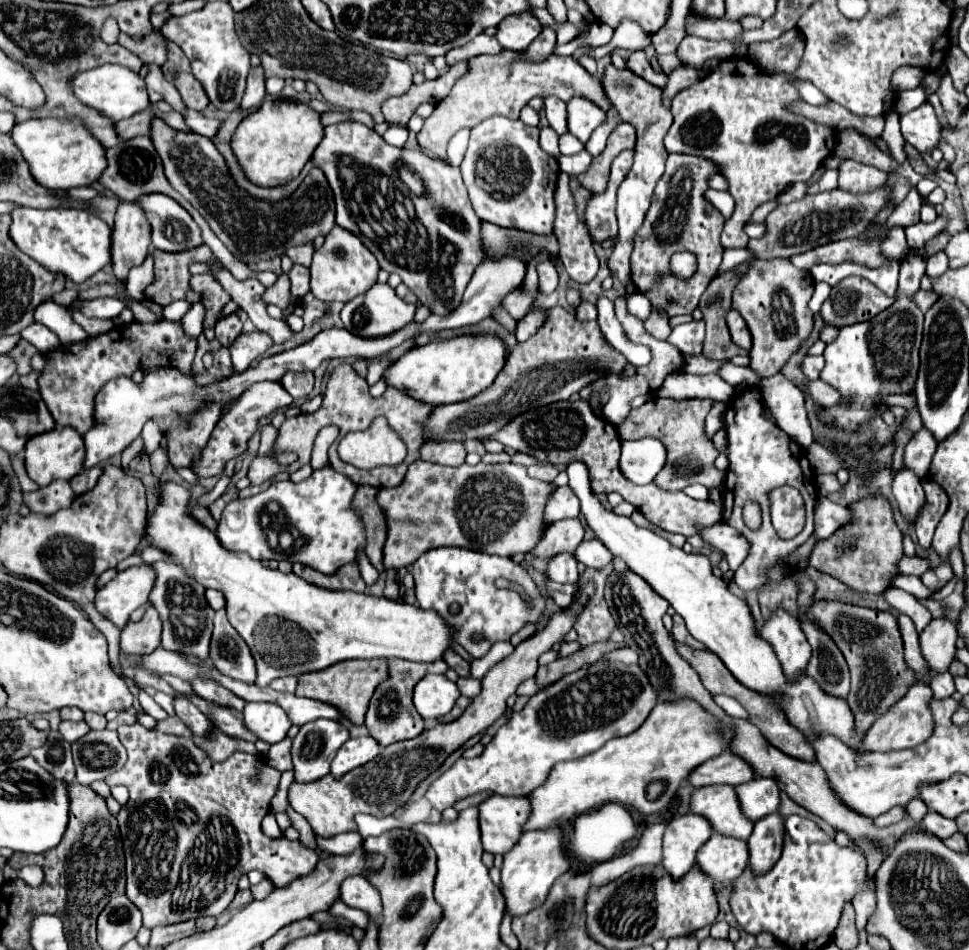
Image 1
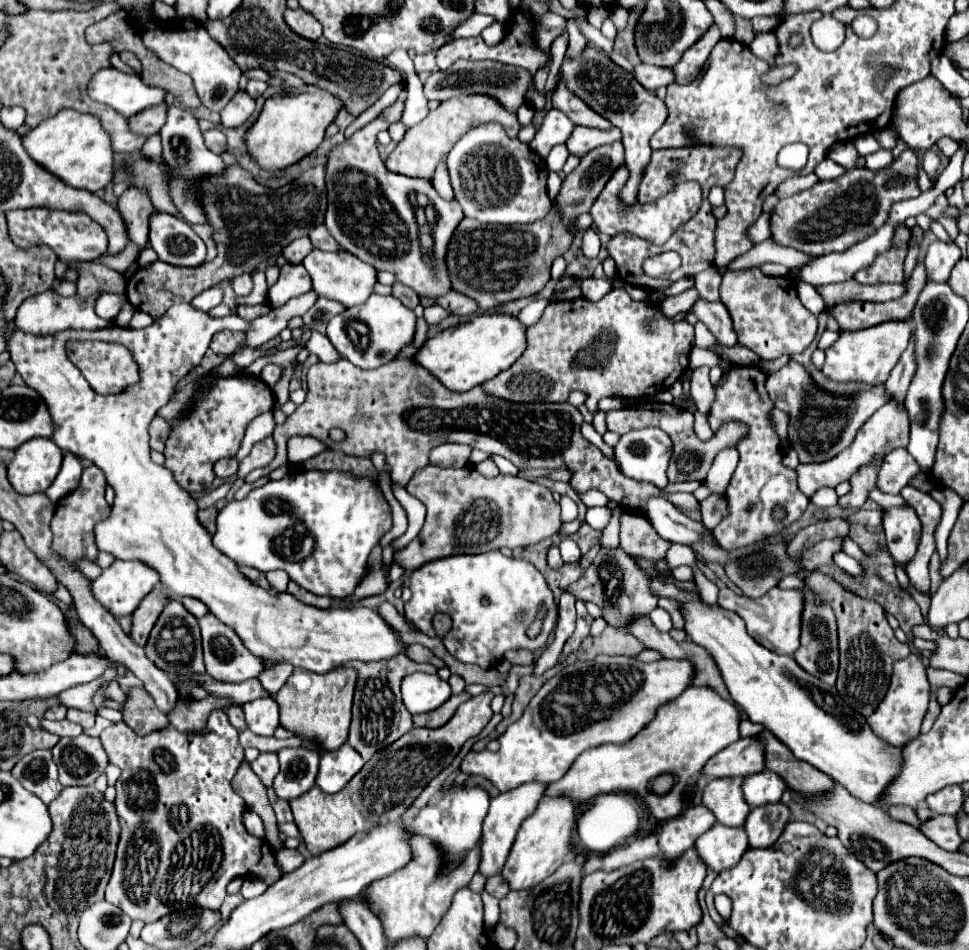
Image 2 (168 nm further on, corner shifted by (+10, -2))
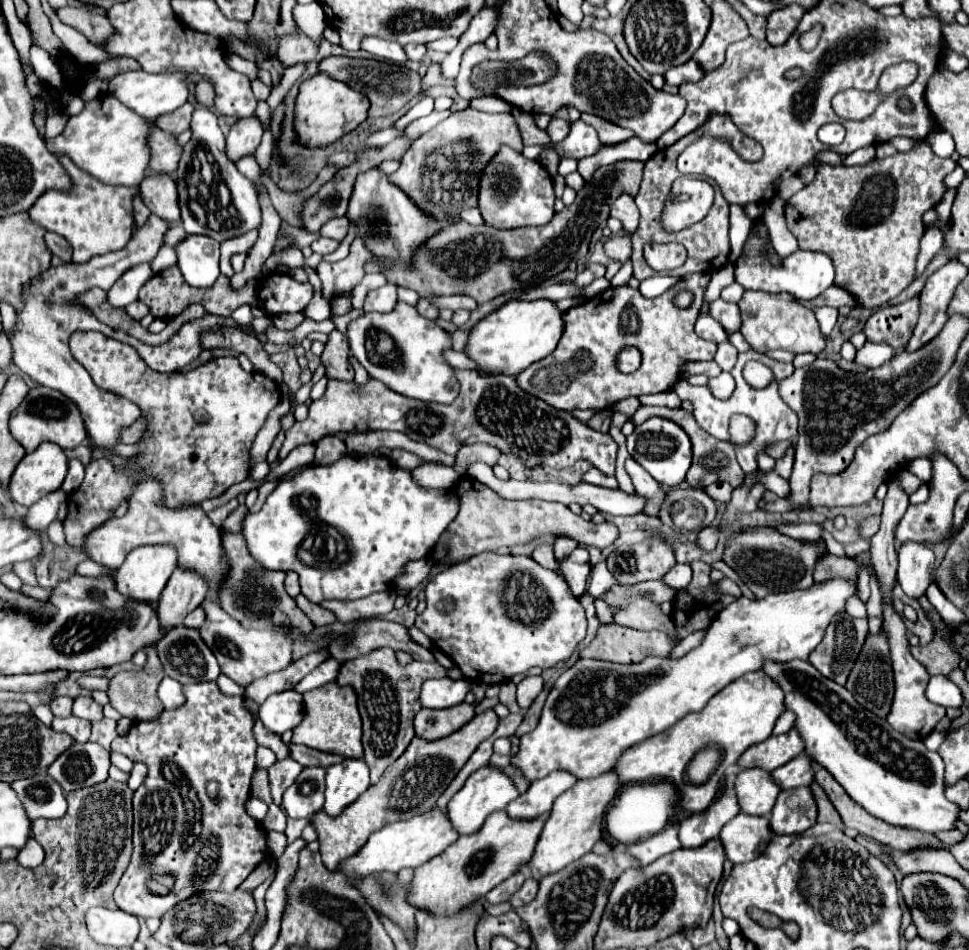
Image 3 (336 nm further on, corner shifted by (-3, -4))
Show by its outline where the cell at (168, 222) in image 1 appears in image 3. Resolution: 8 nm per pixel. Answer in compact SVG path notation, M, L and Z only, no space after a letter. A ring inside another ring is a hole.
M191 234L175 246L177 266L191 286L211 286L219 272L219 242L209 236Z

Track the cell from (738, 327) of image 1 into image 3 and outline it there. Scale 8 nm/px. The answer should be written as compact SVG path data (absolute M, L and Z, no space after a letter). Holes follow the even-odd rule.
M719 298L709 304L709 314L725 328L727 334L741 330L741 314L739 314L737 304L731 304L731 302L725 302Z

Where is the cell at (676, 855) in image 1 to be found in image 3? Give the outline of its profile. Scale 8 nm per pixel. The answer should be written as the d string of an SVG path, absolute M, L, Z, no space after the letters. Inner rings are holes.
M721 796L705 812L691 814L679 826L679 842L683 848L699 848L705 842L717 838L721 828L739 814L737 798Z

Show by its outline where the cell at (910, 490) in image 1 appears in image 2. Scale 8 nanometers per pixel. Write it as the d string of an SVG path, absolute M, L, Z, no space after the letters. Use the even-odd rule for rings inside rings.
M910 506L888 508L884 518L884 532L892 560L896 566L904 568L916 554L920 542L920 520L916 518L916 512Z

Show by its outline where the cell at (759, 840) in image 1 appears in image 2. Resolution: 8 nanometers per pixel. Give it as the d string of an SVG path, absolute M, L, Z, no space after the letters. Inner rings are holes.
M782 802L752 808L744 824L750 848L772 846L788 822L790 822L790 808Z

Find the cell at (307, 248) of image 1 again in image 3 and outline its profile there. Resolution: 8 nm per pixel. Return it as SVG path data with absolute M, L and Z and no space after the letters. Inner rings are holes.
M317 238L317 240L311 244L313 252L315 252L315 254L321 254L321 256L331 254L337 246L339 246L339 242L337 242L337 240L329 240L329 238Z

